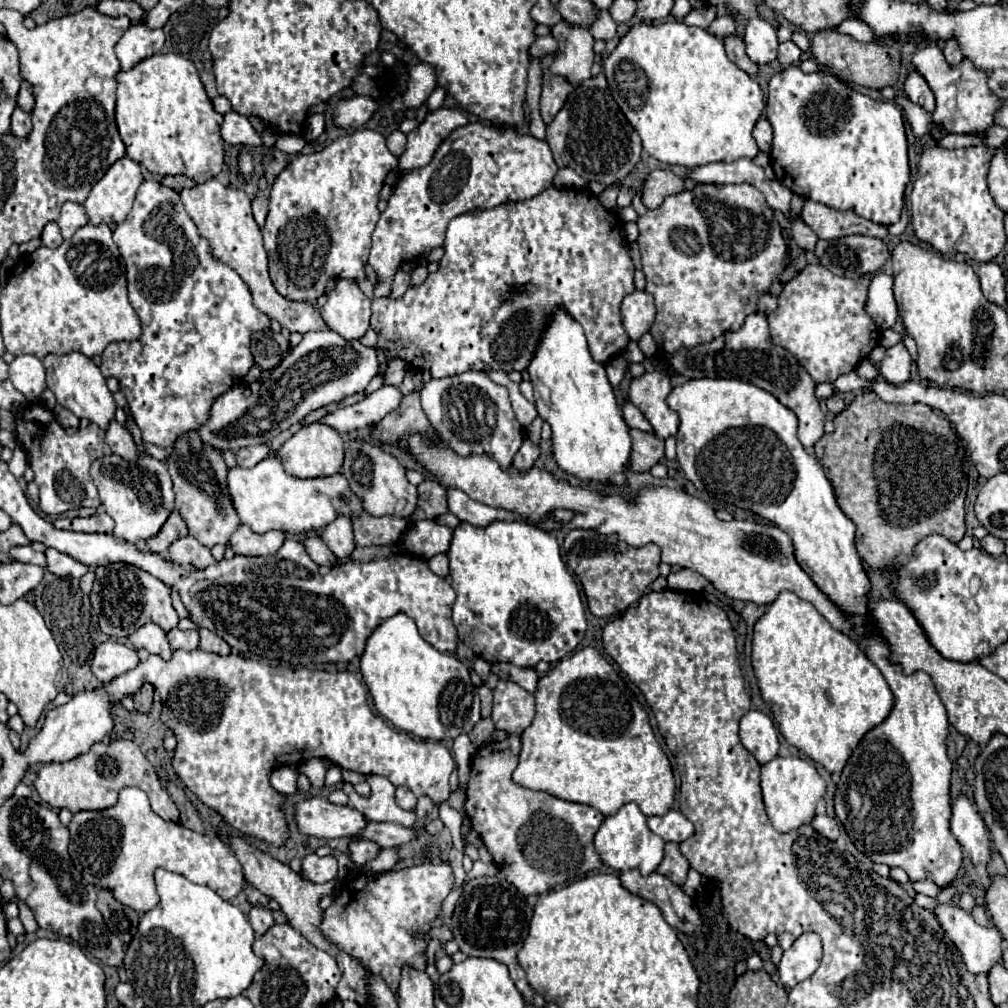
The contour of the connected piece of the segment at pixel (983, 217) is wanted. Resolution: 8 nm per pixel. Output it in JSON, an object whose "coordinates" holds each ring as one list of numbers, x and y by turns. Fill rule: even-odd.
{"coordinates":[[971,146,963,150,925,148,919,174,911,192,911,218,915,236,931,244,937,252,953,256,967,254,977,262,993,260,1005,246,1005,212,993,202,987,188,987,172,993,150]]}

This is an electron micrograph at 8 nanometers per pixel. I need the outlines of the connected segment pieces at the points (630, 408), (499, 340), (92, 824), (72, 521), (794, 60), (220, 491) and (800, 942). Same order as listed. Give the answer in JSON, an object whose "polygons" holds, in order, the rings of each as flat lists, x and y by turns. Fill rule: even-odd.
{"polygons":[[[627,402,623,406,623,418,625,418,629,428,637,428,637,430,643,430,643,432,653,432,653,426,649,424,649,420,645,420,643,412,631,402]],[[547,188,545,192,537,194,535,198,531,200,525,200,525,202,505,202,505,204,499,204,497,208,475,208,473,212,465,212,461,216,455,216,451,222,449,222,449,228,447,228,447,236,445,236,445,242,443,242,443,258,439,260,439,270,435,274,429,274,427,280,421,284,421,286,415,286,415,288,409,288,405,292,403,298,399,300,391,300,391,298,373,298,373,316,371,316,371,328,377,330,379,334,379,342,377,342,377,352,379,352,379,362,381,362,381,370,379,374,385,372,387,368,387,362,391,358,403,358,409,362,411,368,417,368,417,370,423,370,423,372,429,372,433,378,443,378,443,376,455,376,455,374,461,374,461,372,467,372,467,370,489,370,489,368,495,368,495,370,525,370,527,364,531,362,533,358,533,352,535,352,535,346,539,344,539,338,541,338,541,330,545,328,543,322,547,320,547,316,553,312,555,306,563,306,585,330,585,336,587,336,587,342,589,342,589,350,593,354,593,360,595,362,609,362,613,356,621,354,629,342,629,336,621,324,621,302,627,294,631,294,635,290,635,284,633,284,633,262,629,258,629,246,627,246,627,240,625,240,625,234,623,234,623,222,609,210,605,210,597,196,589,194,589,192,583,192,583,190,559,190,559,188],[511,284,525,284,527,288,519,294,515,294,511,300,507,296,507,290]],[[123,788,119,794,119,802,113,808,75,812,69,824,69,834,71,834,69,856,75,868,81,872,81,876,91,884,109,890,121,904,133,908,135,912,147,912,149,908,157,906,157,892,153,882,155,868,165,868,165,870,183,874,185,878,191,878,195,884,205,884,225,900,235,898,241,892,245,882,239,860,221,838,217,836,211,838,207,834,197,834,183,826,165,822,161,816,157,816,151,810,147,802,147,794,141,788]],[[97,512,87,518,57,518,53,526,73,532,113,532,113,518,107,512]],[[793,40,779,44,779,62,783,66,799,66,801,64,801,50]],[[189,430,175,440,165,464,173,476,175,508,187,522,189,534,207,548,215,544,227,544,229,536,239,528,241,520,233,508,233,502,229,500,227,464,223,460,223,452,217,452,217,448,205,448,197,436,197,430]],[[815,932,801,934,789,950,783,952,783,958,777,966,779,980,785,988,793,988,797,982,807,980,823,958,821,938]]]}

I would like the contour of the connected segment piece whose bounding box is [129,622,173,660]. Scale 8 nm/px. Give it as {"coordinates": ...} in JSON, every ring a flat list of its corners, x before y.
{"coordinates":[[153,622,137,628,137,632,133,632,129,636,129,642,131,642,133,648,137,648,137,650,139,648,145,648,149,654,159,654,165,660,169,660,171,654,173,654,171,646,167,642,165,630,159,628,157,624,153,624]]}

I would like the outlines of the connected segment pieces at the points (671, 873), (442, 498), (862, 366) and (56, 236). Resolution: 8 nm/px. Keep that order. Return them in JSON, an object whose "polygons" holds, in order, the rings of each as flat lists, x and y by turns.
{"polygons":[[[667,842,665,846,665,860,661,862,661,866,657,868,659,874,667,876,669,880,673,880,675,884,683,884,685,878,687,878,687,872,689,872,689,862,685,860,685,856,681,854,679,850,679,844,673,844,673,842]],[[423,480,417,486,417,496,419,502,413,512,413,520,435,520,447,512,445,488,437,480]],[[863,359,856,368,857,374,864,379,874,380,878,375,876,365,872,364,868,359]],[[49,222,49,224,43,228,41,242,43,242,43,246,47,246,47,248,57,248,57,246,63,242,63,236,61,236,61,232,59,232,57,222]]]}

